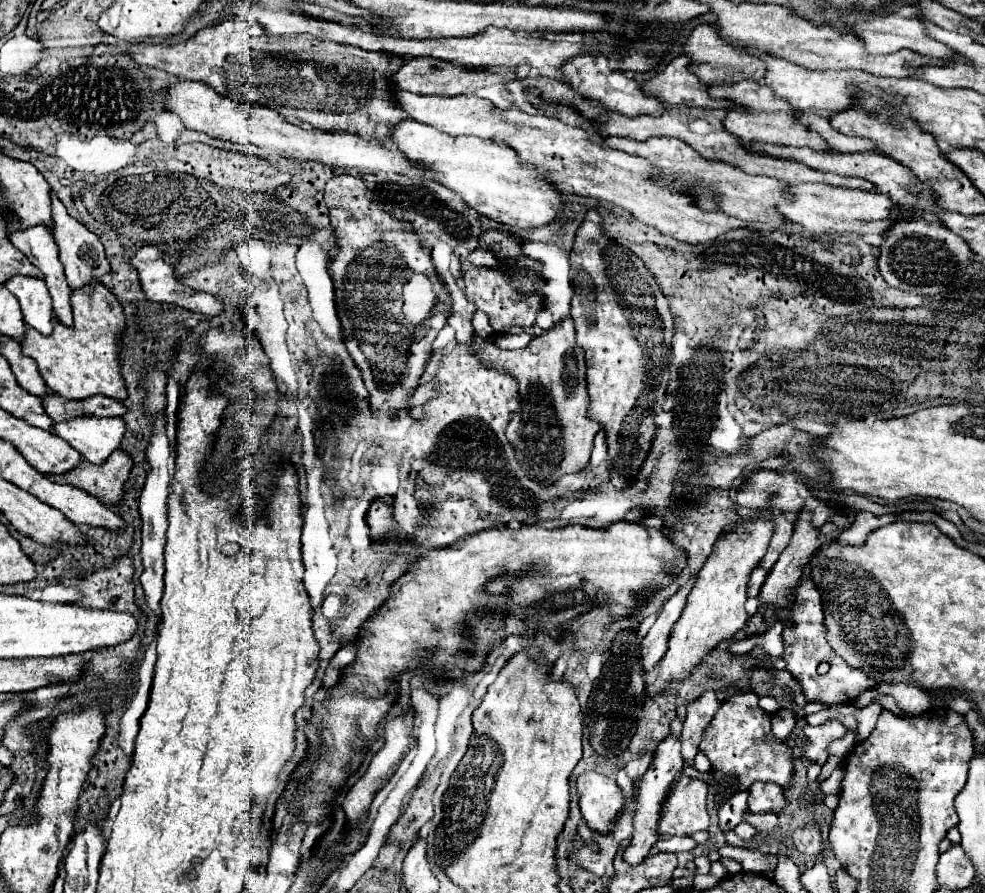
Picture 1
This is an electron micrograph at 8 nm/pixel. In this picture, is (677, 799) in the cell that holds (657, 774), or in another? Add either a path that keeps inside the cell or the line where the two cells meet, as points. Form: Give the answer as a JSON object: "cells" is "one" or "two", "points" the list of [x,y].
{"cells":"two","points":[[662,836],[658,832],[662,808],[666,801],[667,793],[671,792],[676,778],[681,773]]}

